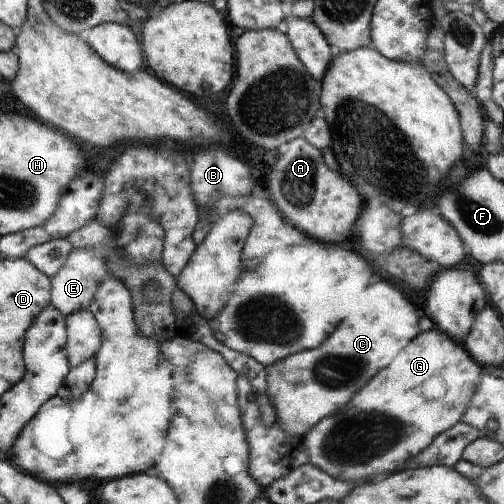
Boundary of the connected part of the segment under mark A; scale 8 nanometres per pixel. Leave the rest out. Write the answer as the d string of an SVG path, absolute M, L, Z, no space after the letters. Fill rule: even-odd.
M296 138L288 144L288 150L281 154L274 165L274 172L270 178L272 192L270 201L275 203L283 218L303 231L308 239L316 239L323 243L342 242L352 224L360 214L362 200L356 188L338 172L332 172L322 158L322 152L310 146L304 138Z

